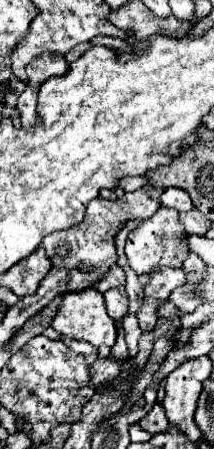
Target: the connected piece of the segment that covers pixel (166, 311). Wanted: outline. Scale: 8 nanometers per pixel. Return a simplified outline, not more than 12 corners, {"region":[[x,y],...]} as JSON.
{"region":[[164,301],[158,309],[158,317],[172,321],[178,317],[178,307],[172,301]]}

